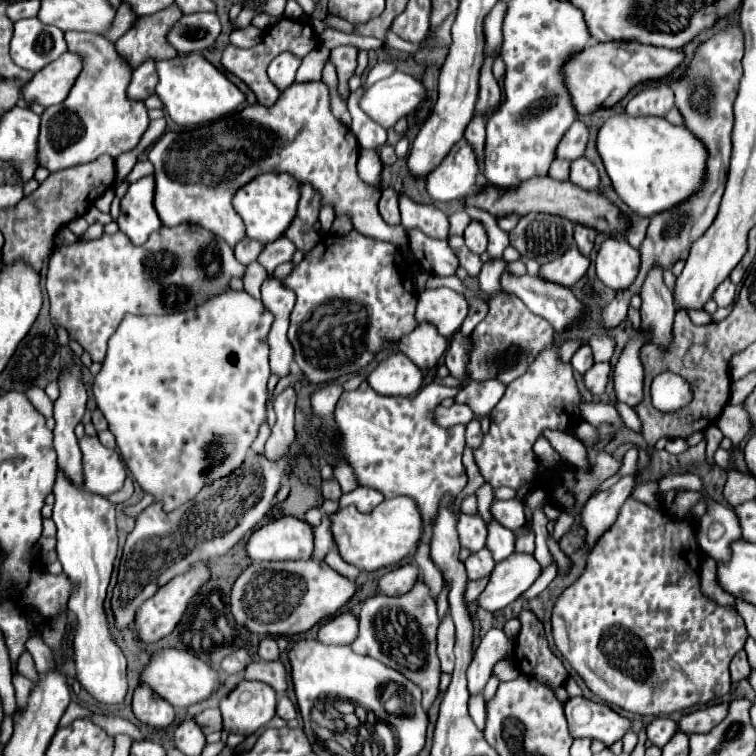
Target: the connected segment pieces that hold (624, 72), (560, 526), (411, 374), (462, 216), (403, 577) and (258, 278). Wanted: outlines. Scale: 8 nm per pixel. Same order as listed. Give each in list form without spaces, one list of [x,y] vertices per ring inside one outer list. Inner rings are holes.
[[[606,42],[594,44],[576,54],[564,68],[566,86],[570,90],[574,108],[578,114],[592,114],[598,108],[612,108],[618,104],[632,88],[650,80],[664,80],[682,66],[686,60],[684,52],[668,50],[658,46],[644,46],[640,42]]]
[[[562,510],[560,518],[558,518],[558,522],[556,522],[556,528],[554,528],[554,532],[552,532],[554,540],[560,540],[566,532],[570,532],[570,528],[574,526],[574,522],[576,522],[576,514],[574,514],[574,512],[568,512],[568,510]]]
[[[396,352],[372,370],[368,384],[382,396],[412,396],[422,386],[422,372],[402,352]]]
[[[458,210],[450,216],[450,234],[462,234],[464,228],[472,222],[472,218],[468,218],[468,214],[464,210]]]
[[[404,564],[404,566],[388,572],[384,578],[380,578],[378,586],[380,586],[380,592],[384,592],[388,596],[400,596],[400,594],[406,594],[408,590],[412,590],[412,586],[420,578],[422,578],[422,574],[416,564]]]
[[[258,262],[248,264],[248,266],[246,266],[246,272],[244,272],[244,276],[242,276],[242,280],[244,280],[244,290],[246,290],[250,296],[260,298],[260,286],[262,286],[262,282],[266,280],[266,276],[268,276],[268,272],[266,272]]]

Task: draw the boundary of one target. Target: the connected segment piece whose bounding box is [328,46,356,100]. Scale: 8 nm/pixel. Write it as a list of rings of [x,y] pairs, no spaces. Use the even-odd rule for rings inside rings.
[[[338,46],[330,52],[328,56],[328,62],[332,62],[336,66],[336,72],[338,72],[338,90],[340,90],[340,96],[346,100],[350,90],[348,90],[348,78],[354,74],[356,70],[356,48],[352,46]]]

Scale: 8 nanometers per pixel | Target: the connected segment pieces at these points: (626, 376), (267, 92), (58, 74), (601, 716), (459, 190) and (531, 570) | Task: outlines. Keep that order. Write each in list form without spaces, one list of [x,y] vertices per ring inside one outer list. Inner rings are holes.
[[[640,332],[638,338],[630,340],[626,350],[622,352],[618,364],[614,366],[614,390],[620,402],[628,406],[636,406],[642,400],[642,378],[644,370],[640,364],[640,348],[646,344],[646,336]]]
[[[282,18],[278,24],[266,28],[264,36],[262,36],[262,42],[252,46],[252,48],[238,48],[238,46],[228,46],[222,54],[222,66],[232,72],[234,76],[238,76],[256,96],[256,100],[264,106],[272,106],[278,96],[280,96],[280,90],[270,82],[268,74],[266,74],[266,68],[268,64],[282,52],[294,52],[294,54],[310,54],[314,48],[318,46],[318,36],[314,32],[314,28],[308,24],[308,20],[294,20],[294,18]]]
[[[68,50],[58,60],[48,64],[44,70],[36,72],[34,78],[26,86],[22,86],[22,96],[28,102],[42,104],[44,108],[60,104],[66,100],[82,68],[84,68],[84,58]]]
[[[584,696],[570,698],[564,704],[564,714],[572,738],[594,738],[602,740],[606,746],[622,740],[624,732],[630,728],[628,718],[616,714],[606,704],[586,700]]]
[[[460,140],[436,170],[428,174],[426,192],[434,202],[452,202],[464,200],[472,194],[472,186],[476,180],[478,162],[474,150],[468,146],[466,140]]]
[[[514,552],[512,558],[498,562],[490,574],[490,582],[486,590],[480,594],[478,602],[484,610],[502,610],[512,604],[520,594],[524,594],[536,578],[542,574],[542,566],[534,558],[534,554]]]

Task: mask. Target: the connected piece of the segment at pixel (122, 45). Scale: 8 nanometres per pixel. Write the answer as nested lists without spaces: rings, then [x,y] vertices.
[[[176,6],[160,10],[148,18],[138,18],[136,26],[116,42],[116,52],[136,70],[146,60],[164,60],[178,56],[168,42],[168,30],[178,22],[182,12]]]

